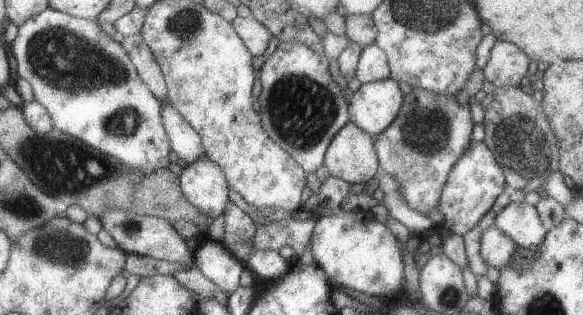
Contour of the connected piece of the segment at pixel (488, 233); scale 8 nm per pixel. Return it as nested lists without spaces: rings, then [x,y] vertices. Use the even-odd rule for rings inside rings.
[[[495,224],[489,225],[485,231],[479,233],[480,256],[487,267],[499,269],[511,260],[511,255],[516,249],[515,243],[501,233]]]

